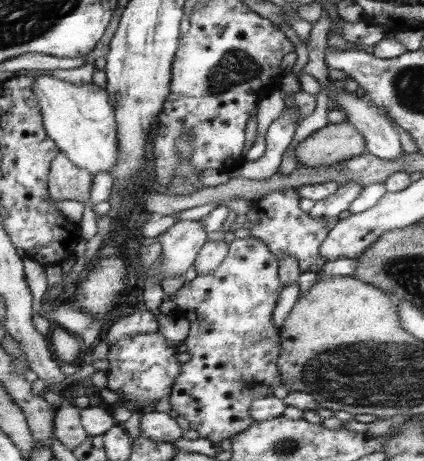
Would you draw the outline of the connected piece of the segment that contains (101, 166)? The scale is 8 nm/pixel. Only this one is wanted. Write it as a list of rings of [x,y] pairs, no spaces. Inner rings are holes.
[[[44,74],[32,77],[32,89],[44,115],[45,129],[59,151],[69,157],[74,166],[92,173],[93,177],[98,172],[110,174],[117,166],[120,141],[115,107],[107,89],[96,86],[94,82],[75,86]]]

